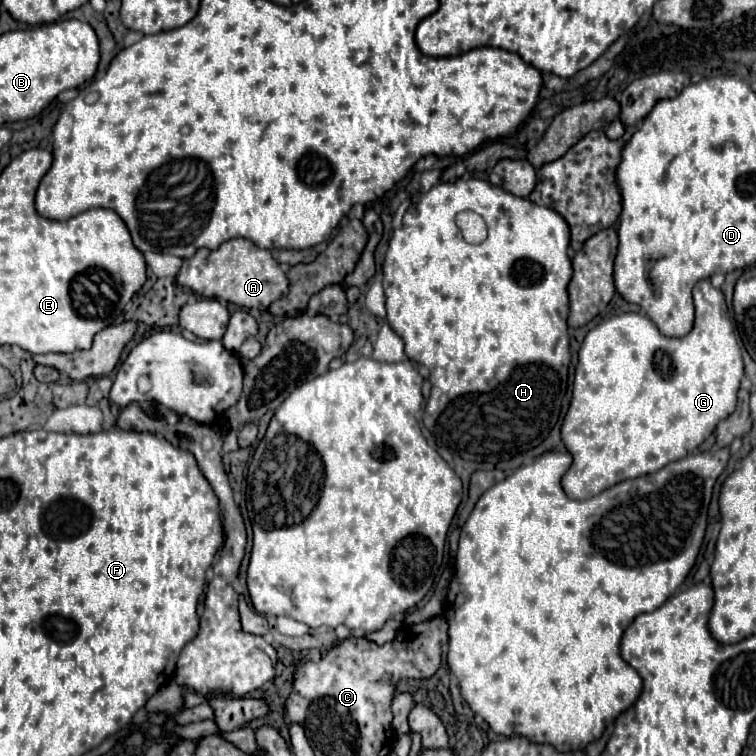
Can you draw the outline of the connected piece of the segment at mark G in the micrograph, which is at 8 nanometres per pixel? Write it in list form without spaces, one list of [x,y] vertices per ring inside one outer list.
[[[701,280],[695,284],[693,288],[693,300],[695,300],[695,326],[693,330],[683,336],[683,338],[669,338],[669,336],[663,336],[657,326],[647,318],[647,316],[641,316],[641,314],[635,314],[635,312],[629,312],[629,314],[619,314],[619,316],[613,316],[605,322],[601,322],[601,326],[597,324],[593,330],[589,330],[589,334],[585,336],[581,348],[579,348],[579,362],[577,362],[577,368],[575,368],[575,380],[573,380],[573,396],[571,396],[571,404],[569,404],[569,410],[565,414],[565,420],[563,420],[563,426],[561,426],[561,440],[565,444],[565,448],[569,450],[569,454],[573,456],[573,464],[571,468],[565,472],[561,484],[563,484],[563,490],[569,498],[575,498],[575,500],[585,500],[585,498],[591,498],[591,496],[597,496],[601,494],[603,490],[615,486],[617,482],[623,482],[623,480],[629,480],[629,478],[637,478],[637,476],[645,476],[645,474],[651,474],[651,472],[657,472],[659,468],[667,466],[669,462],[675,462],[679,458],[685,458],[687,454],[691,454],[709,434],[713,434],[715,426],[725,420],[729,414],[733,414],[735,410],[735,402],[737,402],[737,390],[739,390],[739,384],[741,384],[741,378],[743,378],[743,358],[740,341],[738,334],[731,326],[731,318],[729,318],[729,310],[727,310],[727,304],[725,304],[725,298],[721,294],[721,290],[713,288],[709,280]]]

